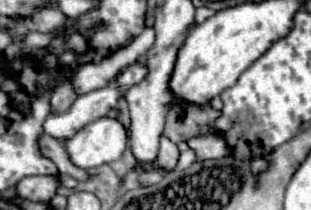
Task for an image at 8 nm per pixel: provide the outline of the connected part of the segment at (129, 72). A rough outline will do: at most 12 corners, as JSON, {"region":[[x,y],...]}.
{"region":[[145,58],[121,68],[103,88],[79,96],[69,112],[49,114],[45,134],[69,140],[107,116],[147,76]]}

